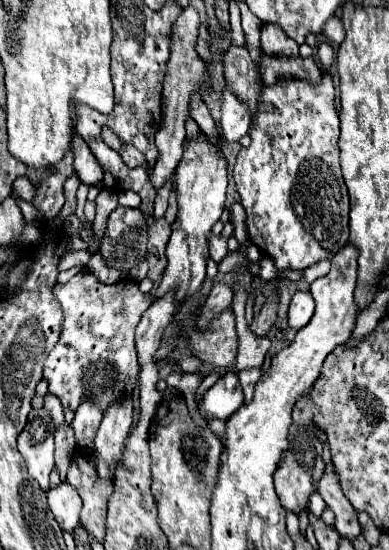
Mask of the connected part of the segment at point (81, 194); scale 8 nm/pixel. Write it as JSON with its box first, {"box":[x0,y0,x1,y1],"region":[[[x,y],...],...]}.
{"box":[75,183,92,229],"region":[[[81,183],[78,191],[77,191],[77,208],[75,211],[75,214],[79,217],[79,219],[81,219],[81,223],[85,223],[85,225],[87,225],[87,227],[89,227],[89,229],[91,229],[91,225],[92,223],[89,223],[89,221],[87,221],[87,219],[85,219],[85,215],[84,215],[84,205],[87,201],[87,193],[88,193],[88,189],[89,186]]]}

